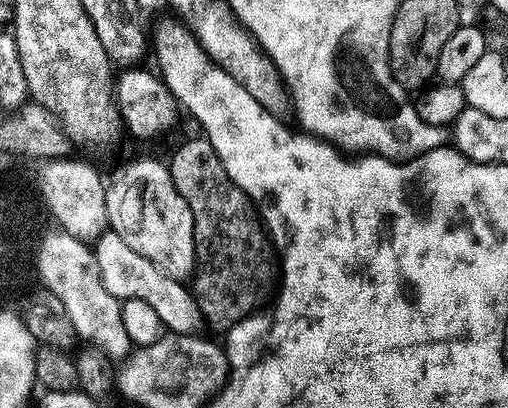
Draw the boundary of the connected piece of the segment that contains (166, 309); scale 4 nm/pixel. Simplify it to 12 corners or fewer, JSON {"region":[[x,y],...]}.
{"region":[[119,234],[95,241],[103,286],[147,302],[173,334],[201,312],[182,281],[135,254]]}

